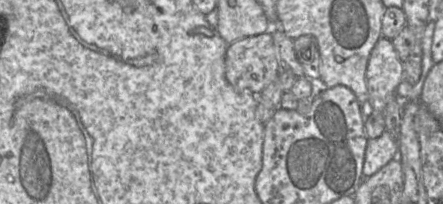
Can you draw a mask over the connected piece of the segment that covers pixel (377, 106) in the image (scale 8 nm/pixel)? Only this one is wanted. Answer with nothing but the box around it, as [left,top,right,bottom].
[366,37,404,112]

